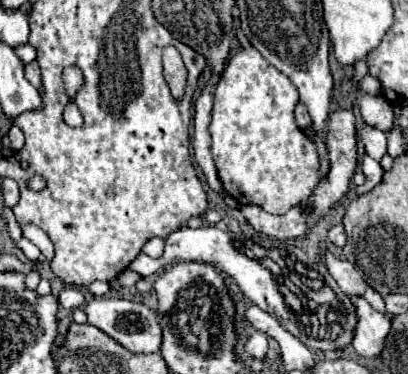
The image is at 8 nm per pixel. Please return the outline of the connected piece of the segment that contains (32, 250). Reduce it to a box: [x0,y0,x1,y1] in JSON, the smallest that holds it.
[18,238,40,262]

